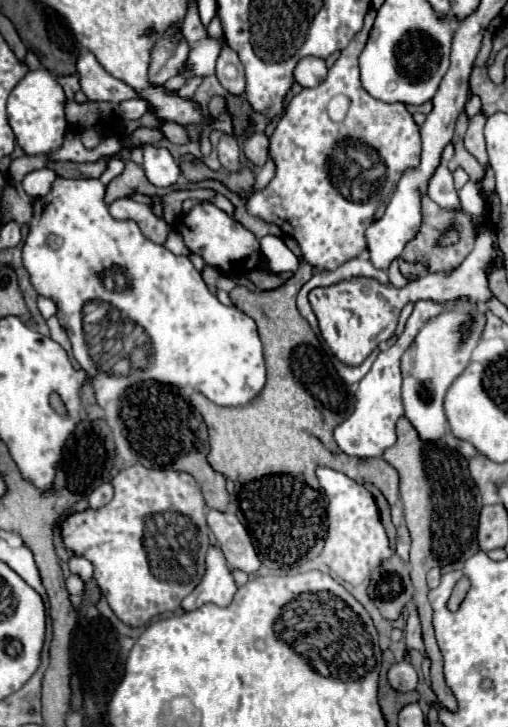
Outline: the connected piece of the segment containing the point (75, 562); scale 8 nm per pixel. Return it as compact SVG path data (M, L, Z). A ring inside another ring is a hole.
M73 556L73 558L69 558L67 566L69 566L69 574L79 576L85 584L91 580L93 568L91 568L91 562L89 562L89 560L85 560L85 558L81 558L81 556Z

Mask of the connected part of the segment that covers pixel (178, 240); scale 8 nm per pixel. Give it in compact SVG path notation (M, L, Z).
M173 226L169 228L169 236L167 236L167 242L165 242L165 248L171 250L173 254L185 254L185 256L189 254L189 248L185 246L183 238L179 236L179 232L175 232Z

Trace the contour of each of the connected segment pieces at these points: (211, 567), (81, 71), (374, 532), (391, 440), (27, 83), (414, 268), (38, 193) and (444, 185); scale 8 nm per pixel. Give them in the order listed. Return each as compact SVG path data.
M211 546L207 554L207 570L199 586L181 602L181 610L191 612L201 608L203 604L211 602L217 606L229 606L237 592L237 586L233 582L231 570L225 564L225 556L217 546Z
M83 50L77 56L77 76L79 76L79 84L81 84L81 92L89 98L89 100L97 100L97 102L113 102L113 104L121 104L123 100L131 100L137 98L137 92L127 86L123 80L113 78L99 62L97 58L89 52Z
M317 468L317 478L324 494L329 498L329 508L327 508L329 536L325 540L321 560L341 580L357 586L367 576L371 576L371 572L381 562L385 562L393 554L393 550L389 548L389 540L383 530L383 524L379 522L379 510L375 506L371 492L363 484L353 482L343 472L337 472L331 468Z
M417 300L413 314L407 318L403 332L397 336L395 344L387 350L381 350L377 360L373 362L371 370L365 374L365 378L359 382L355 392L355 410L353 414L335 428L335 442L339 448L357 458L369 458L369 456L381 456L389 446L395 444L395 422L403 416L403 402L401 402L401 356L411 346L413 338L429 322L429 318L435 318L445 310L443 304L437 304L433 300Z
M43 68L27 72L21 78L21 82L13 88L7 102L7 114L9 124L17 136L17 142L25 150L25 154L49 154L49 148L59 148L63 144L67 132L63 102L65 102L63 88Z
M401 256L401 258L399 258L399 270L401 270L401 274L403 274L409 282L413 282L413 280L417 280L419 276L425 274L425 264L423 264L423 262L405 262L405 258Z
M35 170L31 174L25 176L23 180L23 190L31 196L31 198L41 198L49 192L49 186L55 182L55 174L51 170Z
M441 162L429 180L429 198L435 200L443 208L459 208L459 196L453 188L453 174Z

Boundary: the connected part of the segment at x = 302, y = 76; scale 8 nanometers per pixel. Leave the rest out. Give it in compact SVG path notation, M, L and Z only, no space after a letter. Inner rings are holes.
M303 58L297 68L295 68L295 80L303 86L303 88L313 88L319 86L325 80L327 74L327 66L323 58Z

